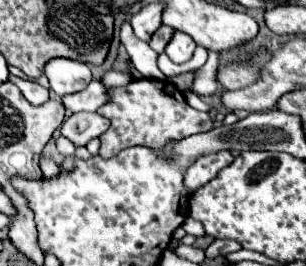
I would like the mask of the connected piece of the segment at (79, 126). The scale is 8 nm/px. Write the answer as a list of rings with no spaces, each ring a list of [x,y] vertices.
[[[73,113],[61,125],[61,135],[71,139],[75,145],[87,145],[93,137],[103,135],[107,129],[109,121],[99,113]]]

